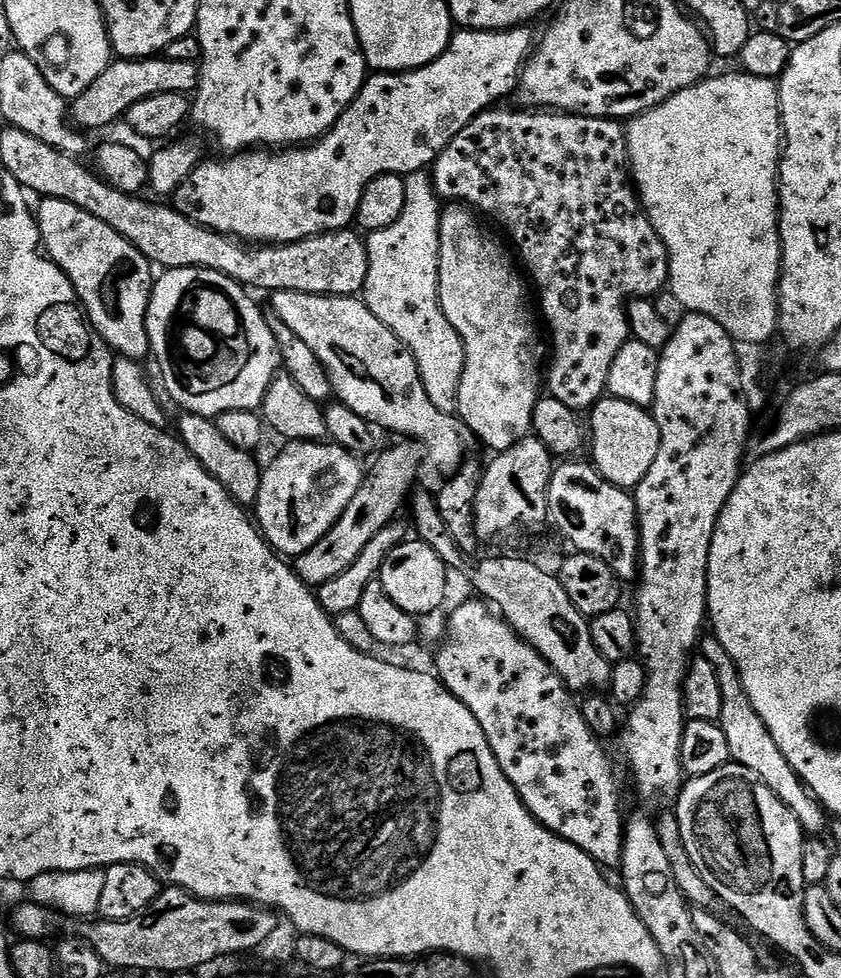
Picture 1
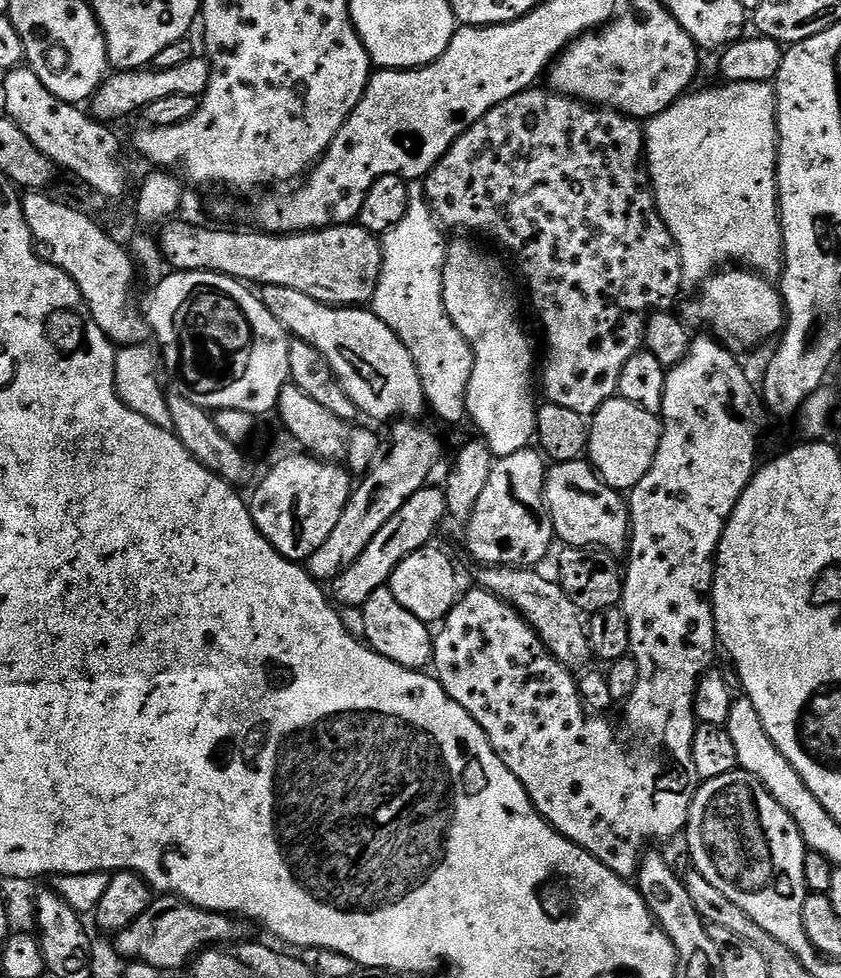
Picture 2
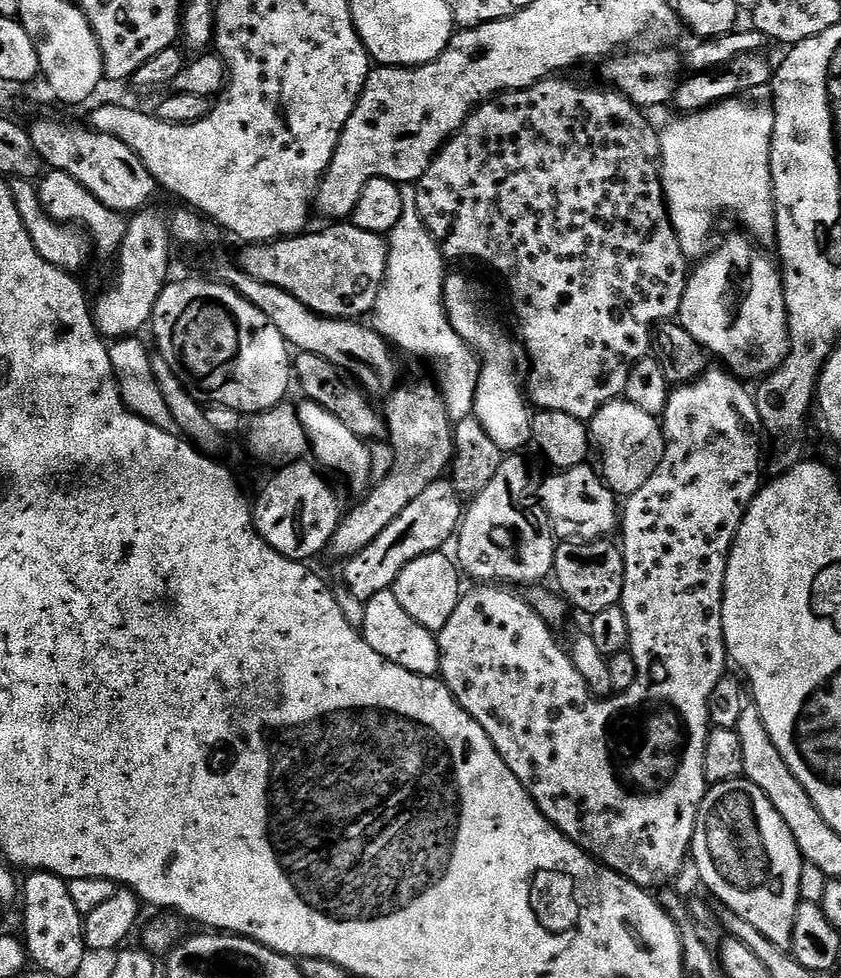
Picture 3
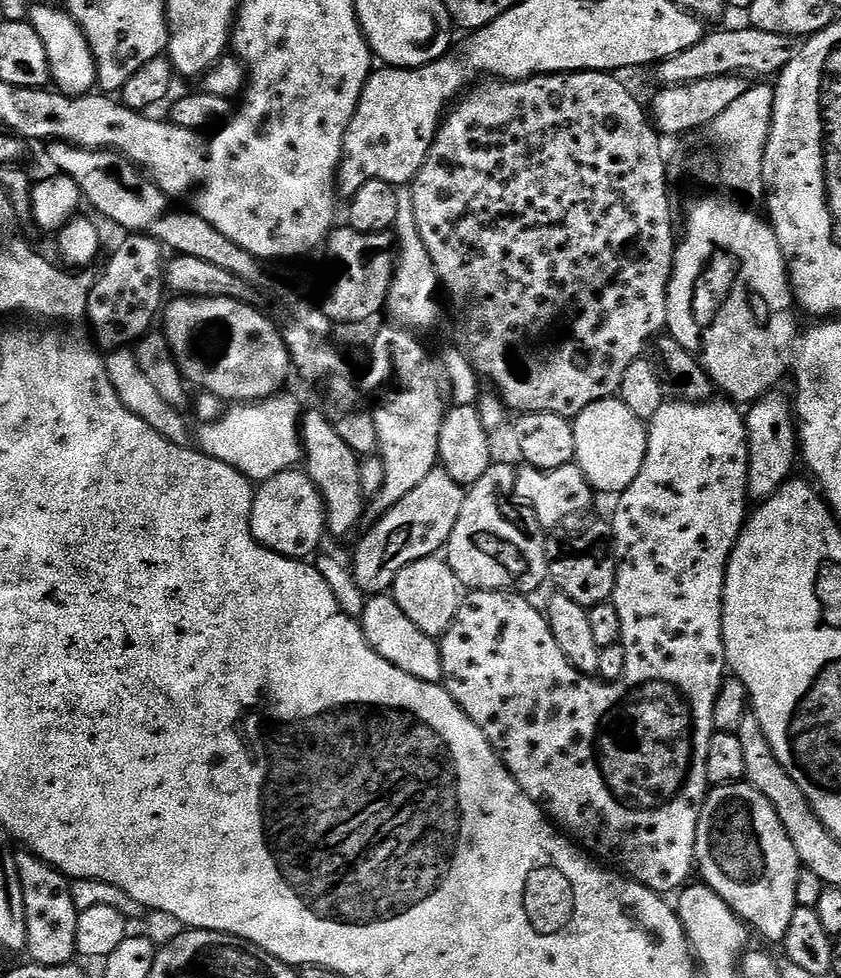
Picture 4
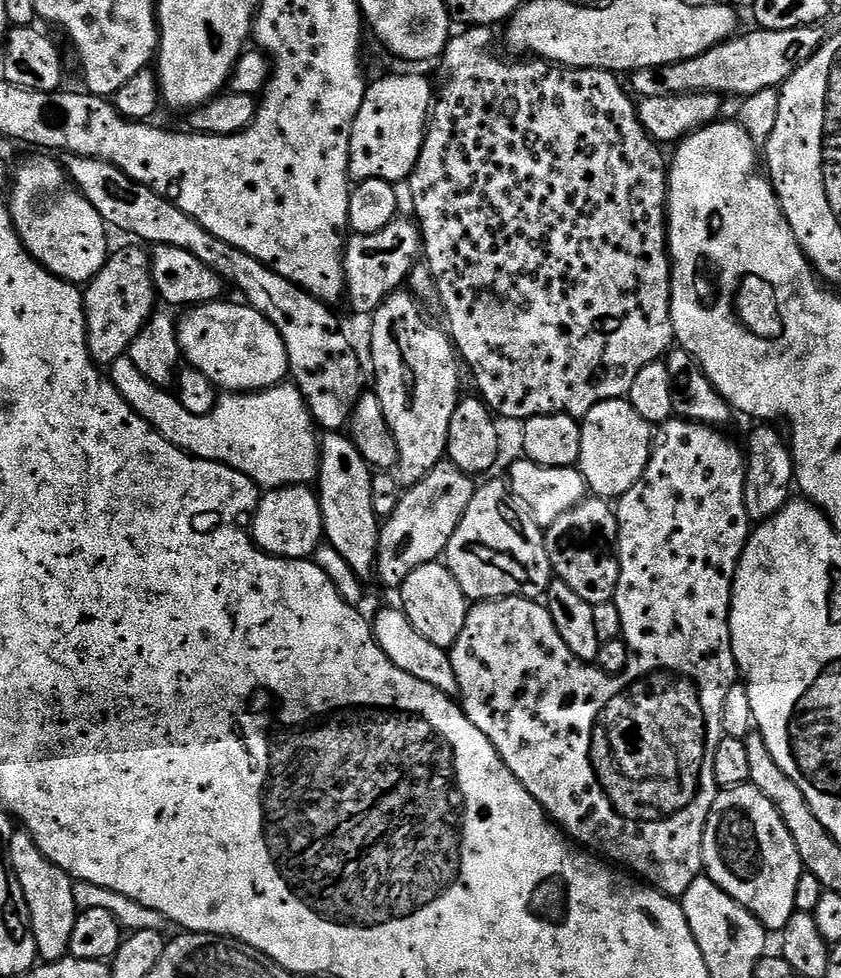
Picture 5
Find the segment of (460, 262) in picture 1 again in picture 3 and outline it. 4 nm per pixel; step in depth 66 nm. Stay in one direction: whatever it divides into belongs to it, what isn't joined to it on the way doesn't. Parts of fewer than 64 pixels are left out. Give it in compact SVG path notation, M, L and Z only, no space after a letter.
M449 273L444 280L444 309L450 318L454 332L473 348L486 346L481 351L481 368L478 390L475 392L475 419L493 439L503 453L514 454L521 451L532 440L533 411L527 400L522 380L516 370L516 350L507 334L482 314L482 302L473 284L462 274Z

